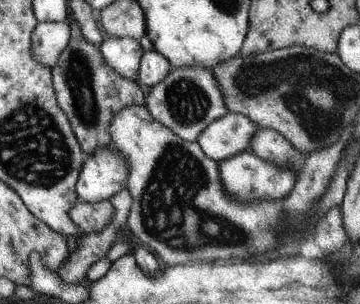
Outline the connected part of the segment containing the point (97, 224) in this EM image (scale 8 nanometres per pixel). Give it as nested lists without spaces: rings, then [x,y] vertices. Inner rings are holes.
[[[79,200],[67,211],[67,215],[80,234],[99,233],[113,217],[113,207],[109,200],[98,203],[86,203]]]

